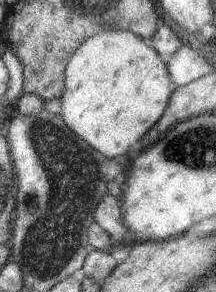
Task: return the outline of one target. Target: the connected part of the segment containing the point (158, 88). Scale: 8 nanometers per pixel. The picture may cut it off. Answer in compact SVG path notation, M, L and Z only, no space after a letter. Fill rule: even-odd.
M106 30L84 41L68 61L63 85L60 115L64 124L89 147L111 159L126 157L130 147L160 120L172 91L167 66L149 40L125 30Z

